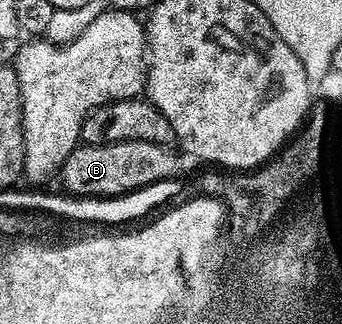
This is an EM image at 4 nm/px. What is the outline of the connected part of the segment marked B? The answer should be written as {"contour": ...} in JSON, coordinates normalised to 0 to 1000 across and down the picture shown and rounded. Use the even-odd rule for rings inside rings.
{"contour":[[[415,426],[249,448],[228,448],[225,460],[208,469],[208,481],[196,481],[173,528],[173,552],[178,549],[181,568],[193,574],[187,583],[228,611],[330,611],[377,599],[415,577],[506,556],[529,525],[532,478],[515,460],[442,444]]]}

